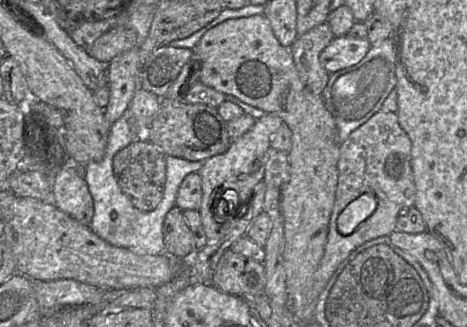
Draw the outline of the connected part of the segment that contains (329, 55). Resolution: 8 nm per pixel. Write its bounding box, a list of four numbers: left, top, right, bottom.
[320,37,371,73]

